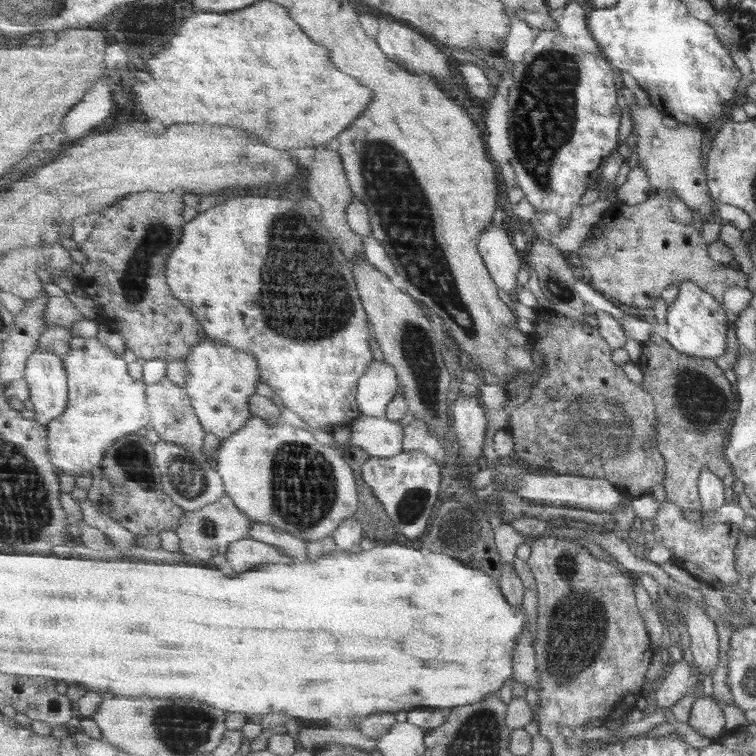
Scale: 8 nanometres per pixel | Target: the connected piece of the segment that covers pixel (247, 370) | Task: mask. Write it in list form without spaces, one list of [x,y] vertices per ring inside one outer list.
[[[207,336],[195,346],[186,362],[190,369],[186,388],[197,415],[208,431],[217,434],[223,442],[227,441],[255,416],[251,409],[251,398],[259,393],[258,385],[263,378],[259,358],[247,350],[238,350],[231,344],[217,342],[215,338]]]

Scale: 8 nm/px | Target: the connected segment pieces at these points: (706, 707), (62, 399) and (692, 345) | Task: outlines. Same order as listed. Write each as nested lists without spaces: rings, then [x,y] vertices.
[[[697,695],[690,710],[687,723],[702,736],[715,741],[723,737],[725,730],[724,713],[713,697]]]
[[[35,350],[25,376],[35,404],[36,419],[46,425],[61,417],[69,405],[69,372],[62,355]]]
[[[681,282],[678,288],[677,299],[667,305],[667,333],[664,338],[681,353],[714,360],[726,352],[726,323],[729,322],[726,318],[727,310],[695,282]]]

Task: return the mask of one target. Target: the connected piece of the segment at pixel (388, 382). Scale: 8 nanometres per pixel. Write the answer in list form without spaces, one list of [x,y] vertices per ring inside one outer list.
[[[375,360],[360,379],[359,403],[364,415],[386,417],[389,404],[400,394],[401,380],[393,364]]]

